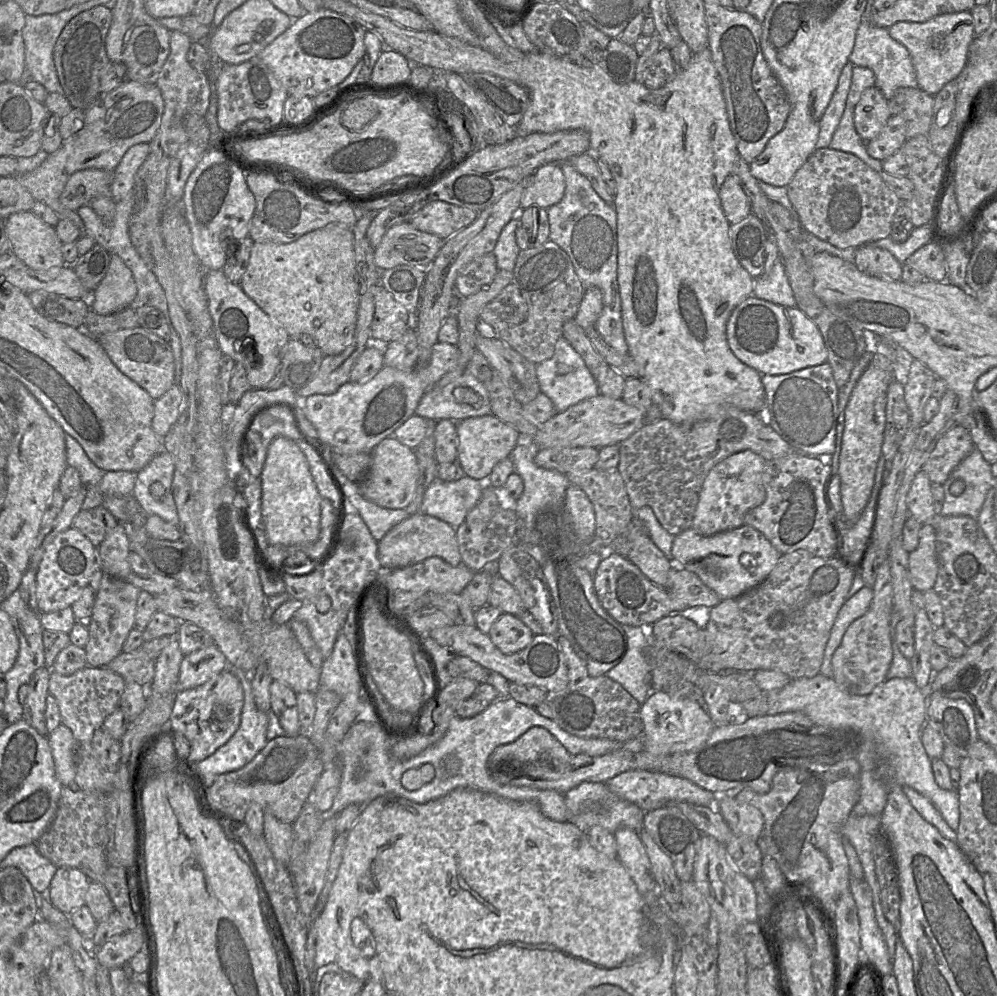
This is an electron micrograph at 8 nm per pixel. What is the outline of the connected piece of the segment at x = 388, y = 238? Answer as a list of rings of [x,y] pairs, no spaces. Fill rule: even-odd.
[[[410,222],[392,226],[374,250],[374,263],[380,271],[399,265],[427,269],[445,240],[416,229]]]

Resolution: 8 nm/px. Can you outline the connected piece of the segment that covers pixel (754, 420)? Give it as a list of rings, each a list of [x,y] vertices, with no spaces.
[[[722,407],[718,414],[693,424],[675,424],[665,418],[644,424],[619,444],[617,469],[625,484],[631,507],[634,510],[650,507],[662,527],[677,536],[691,529],[702,485],[710,470],[725,458],[745,450],[756,453],[766,461],[801,454],[761,420],[759,415],[735,407]]]

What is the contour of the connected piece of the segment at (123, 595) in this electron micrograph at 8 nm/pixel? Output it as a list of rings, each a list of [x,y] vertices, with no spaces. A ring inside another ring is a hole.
[[[103,574],[89,621],[89,639],[84,647],[88,666],[106,667],[122,652],[125,640],[135,627],[136,605],[140,591],[138,587],[127,580]]]

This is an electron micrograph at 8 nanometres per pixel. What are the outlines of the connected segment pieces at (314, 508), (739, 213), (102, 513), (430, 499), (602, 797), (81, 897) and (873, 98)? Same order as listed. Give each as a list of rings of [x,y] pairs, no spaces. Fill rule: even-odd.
[[[285,437],[270,443],[260,475],[262,482],[262,518],[272,544],[313,543],[320,534],[321,499],[306,456],[299,446]]]
[[[735,174],[726,177],[719,195],[722,209],[730,224],[737,223],[752,214],[750,199]]]
[[[102,505],[90,510],[82,509],[72,523],[72,527],[83,533],[95,547],[99,547],[117,525],[117,518]]]
[[[467,475],[457,481],[443,481],[436,477],[425,491],[420,512],[436,517],[457,528],[465,521],[469,511],[480,500],[485,483]]]
[[[583,782],[566,792],[564,798],[571,813],[569,821],[585,832],[595,825],[599,825],[612,833],[620,827],[630,828],[637,833],[644,828],[645,811],[613,794],[604,783]]]
[[[58,867],[46,895],[55,908],[70,915],[85,905],[90,879],[79,869]]]
[[[873,86],[863,91],[854,110],[854,125],[865,141],[875,139],[891,116],[888,100]]]

